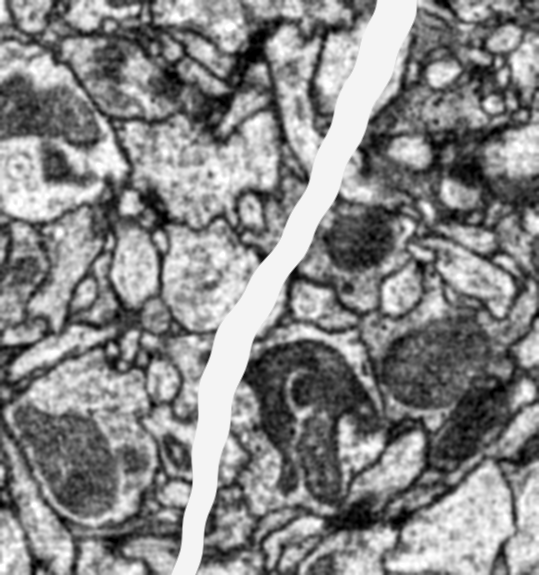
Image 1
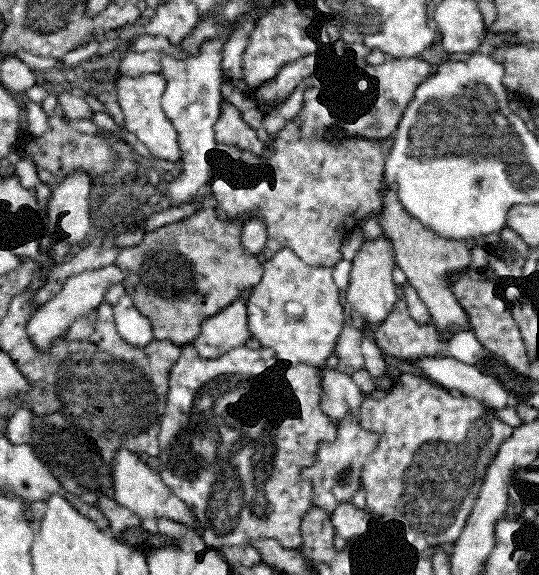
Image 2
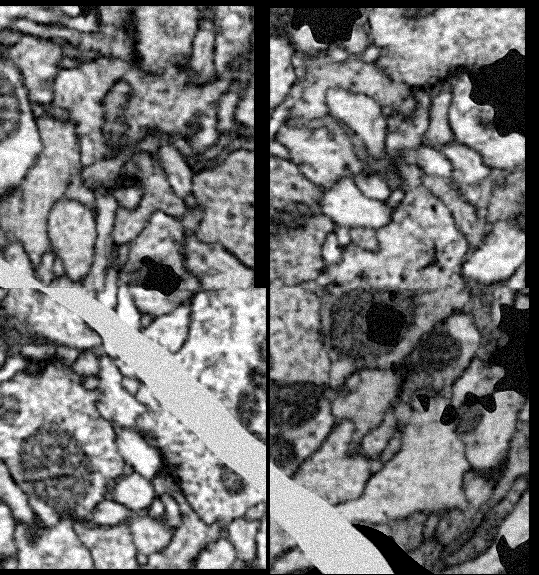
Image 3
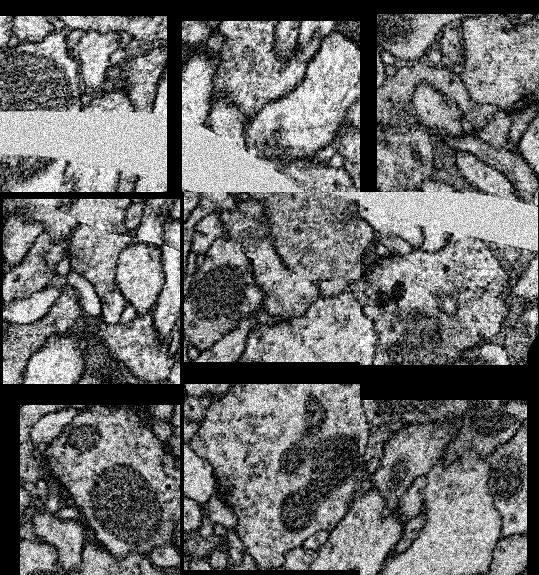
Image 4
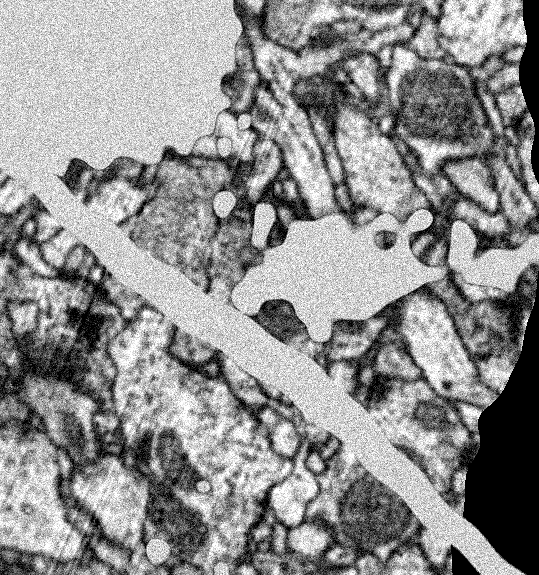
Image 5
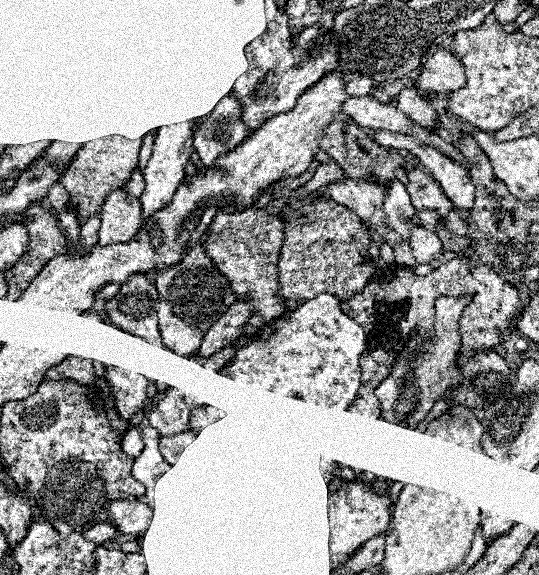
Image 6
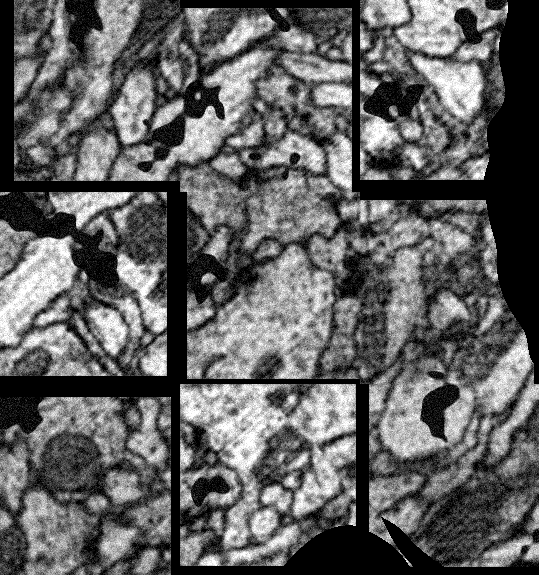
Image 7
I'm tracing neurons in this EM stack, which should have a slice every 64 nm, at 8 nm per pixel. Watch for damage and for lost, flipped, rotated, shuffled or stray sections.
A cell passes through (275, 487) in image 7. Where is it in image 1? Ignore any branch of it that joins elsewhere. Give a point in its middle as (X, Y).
(294, 554)

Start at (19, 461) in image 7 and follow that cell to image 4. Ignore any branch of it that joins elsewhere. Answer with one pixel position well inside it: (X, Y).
(68, 537)

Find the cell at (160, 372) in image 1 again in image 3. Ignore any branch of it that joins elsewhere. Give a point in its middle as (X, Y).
(167, 334)

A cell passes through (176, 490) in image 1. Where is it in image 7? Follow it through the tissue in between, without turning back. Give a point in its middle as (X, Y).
(121, 488)

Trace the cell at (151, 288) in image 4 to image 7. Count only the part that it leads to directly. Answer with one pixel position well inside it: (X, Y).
(99, 147)

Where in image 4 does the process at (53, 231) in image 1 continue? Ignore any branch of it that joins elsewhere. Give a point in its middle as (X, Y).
(100, 210)

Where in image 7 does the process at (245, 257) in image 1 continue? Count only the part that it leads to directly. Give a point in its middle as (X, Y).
(150, 234)

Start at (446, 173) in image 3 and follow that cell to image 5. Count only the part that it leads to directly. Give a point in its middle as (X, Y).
(17, 192)

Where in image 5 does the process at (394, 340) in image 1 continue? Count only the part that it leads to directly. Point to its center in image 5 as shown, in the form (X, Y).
(75, 321)

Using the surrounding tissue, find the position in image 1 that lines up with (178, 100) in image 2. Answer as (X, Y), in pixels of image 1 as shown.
(308, 58)

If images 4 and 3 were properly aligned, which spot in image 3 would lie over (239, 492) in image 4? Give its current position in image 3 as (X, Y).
(183, 464)

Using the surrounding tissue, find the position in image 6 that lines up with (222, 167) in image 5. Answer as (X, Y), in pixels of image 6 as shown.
(269, 189)

